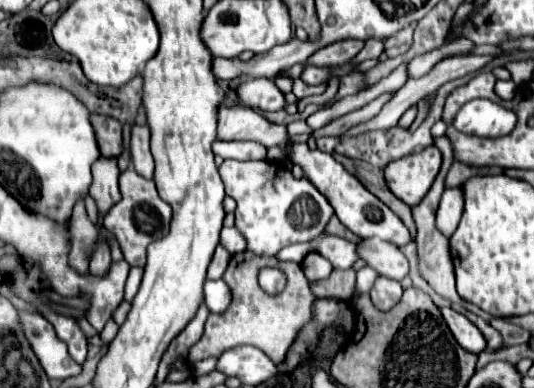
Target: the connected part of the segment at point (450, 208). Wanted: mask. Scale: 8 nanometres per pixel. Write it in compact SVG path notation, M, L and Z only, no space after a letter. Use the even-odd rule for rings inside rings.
M462 187L446 189L444 195L442 195L438 213L436 213L438 229L440 229L446 237L450 237L450 235L456 231L458 223L454 223L454 221L460 219L462 207L464 207L464 191L462 191ZM448 221L452 221L452 223L448 223Z

